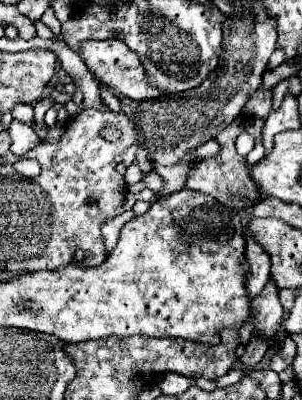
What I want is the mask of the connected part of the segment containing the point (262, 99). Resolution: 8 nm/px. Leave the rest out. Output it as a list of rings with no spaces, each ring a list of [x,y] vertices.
[[[259,88],[251,100],[247,102],[247,106],[243,108],[243,114],[249,116],[259,116],[259,118],[267,118],[271,112],[271,90],[263,90]]]

